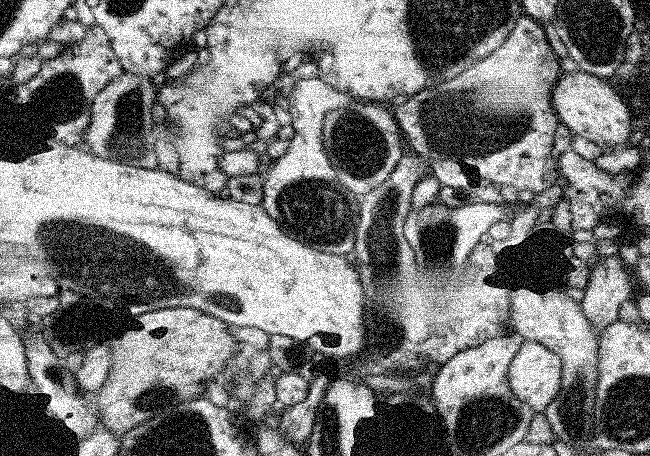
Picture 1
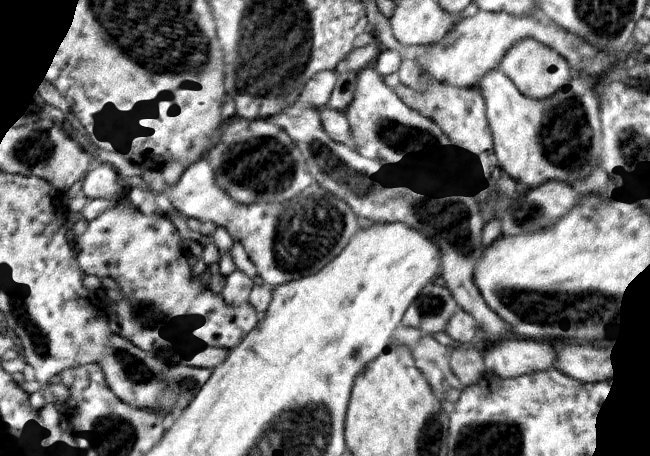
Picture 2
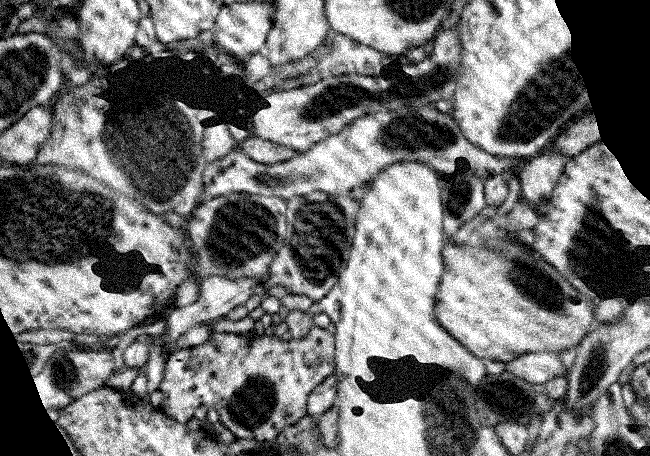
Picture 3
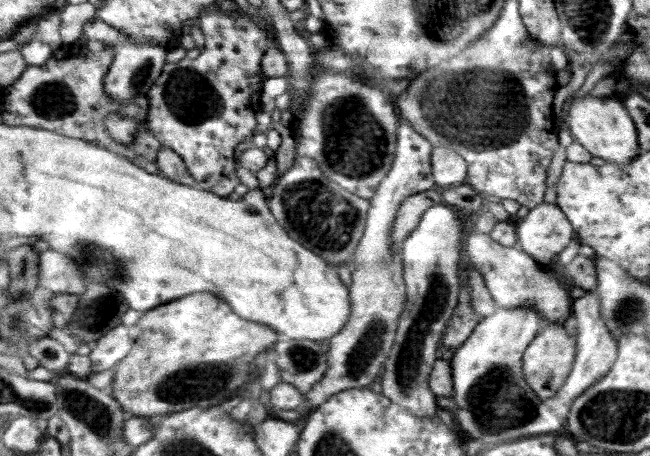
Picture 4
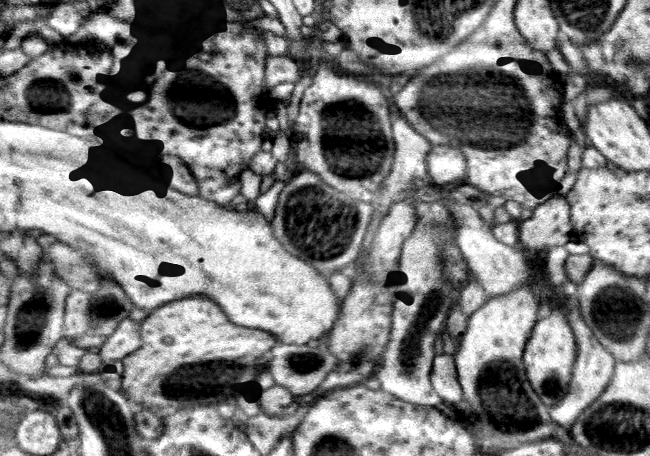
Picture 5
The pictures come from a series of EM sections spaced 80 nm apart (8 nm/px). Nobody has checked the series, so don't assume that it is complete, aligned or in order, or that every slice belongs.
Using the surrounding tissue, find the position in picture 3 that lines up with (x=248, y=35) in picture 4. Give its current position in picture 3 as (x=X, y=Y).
(x=179, y=373)

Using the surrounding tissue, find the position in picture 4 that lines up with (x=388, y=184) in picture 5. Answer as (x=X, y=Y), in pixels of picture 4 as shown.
(x=390, y=184)

